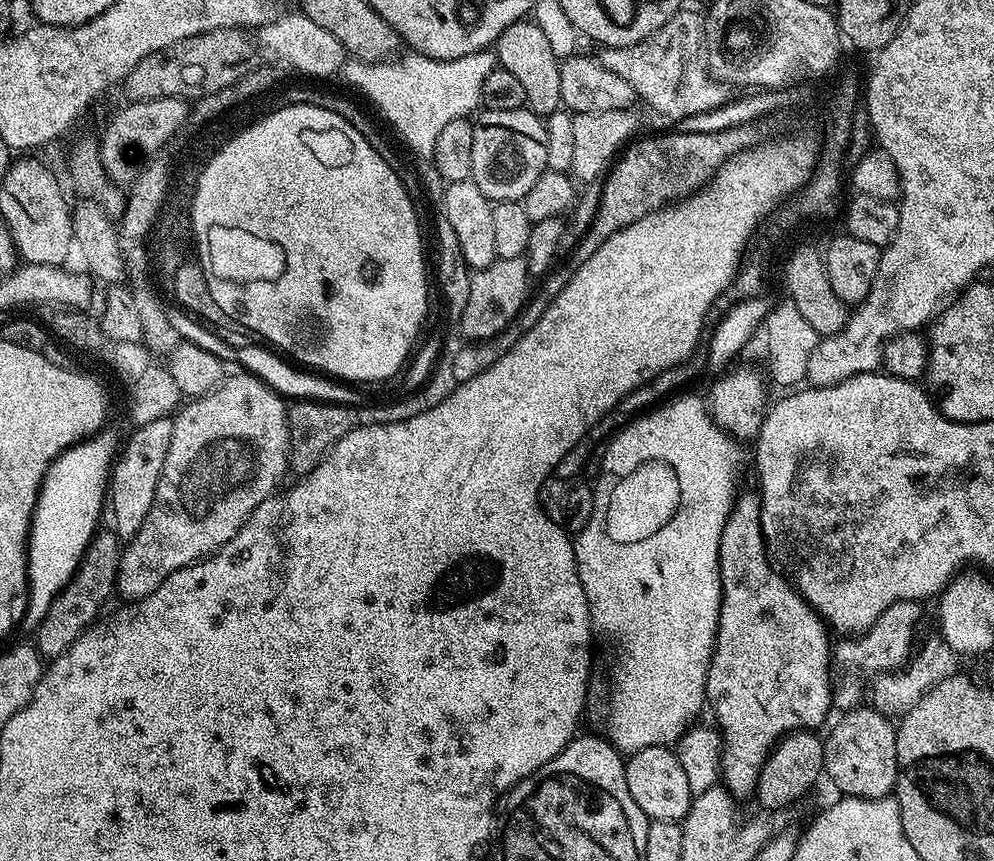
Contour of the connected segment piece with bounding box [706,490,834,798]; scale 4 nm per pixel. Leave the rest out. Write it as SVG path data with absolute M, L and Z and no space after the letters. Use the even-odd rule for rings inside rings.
M741 491L737 495L732 509L728 515L726 526L722 526L722 538L720 539L720 622L716 626L716 642L712 654L712 661L708 667L708 686L706 689L706 700L710 705L710 712L716 715L719 733L722 735L722 751L719 761L719 779L723 787L728 789L728 793L737 798L743 796L751 797L756 791L756 783L760 777L762 766L768 760L776 743L789 732L802 732L805 730L819 729L819 724L828 716L828 707L831 709L834 704L834 685L828 681L828 667L834 662L834 652L832 656L832 644L828 641L830 629L821 620L820 615L811 608L800 595L799 591L791 583L788 584L772 569L772 564L768 561L768 548L762 530L762 510L760 509L759 491Z

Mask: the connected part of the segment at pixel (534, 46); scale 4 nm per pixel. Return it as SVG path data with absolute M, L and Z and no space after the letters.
M525 18L506 26L496 40L494 53L499 67L510 70L526 90L526 107L535 116L546 118L552 112L561 111L562 78L560 77L561 57L550 50L550 41L542 35L535 19Z

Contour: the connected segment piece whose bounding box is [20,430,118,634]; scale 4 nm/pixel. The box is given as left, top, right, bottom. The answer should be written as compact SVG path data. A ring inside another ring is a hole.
M101 430L73 444L54 463L48 465L48 472L40 487L40 496L36 500L36 513L32 515L32 526L28 538L28 595L25 601L24 615L20 619L20 628L28 634L33 633L53 599L68 584L69 578L76 572L86 546L98 531L96 523L100 520L100 511L106 508L108 481L118 452L116 436L109 430Z

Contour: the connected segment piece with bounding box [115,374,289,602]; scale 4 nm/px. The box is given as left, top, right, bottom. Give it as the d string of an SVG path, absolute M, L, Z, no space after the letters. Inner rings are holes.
M241 374L242 376L229 375L221 380L218 387L214 391L206 393L204 396L198 396L189 399L175 413L172 420L172 437L170 438L170 450L166 450L166 462L162 466L162 474L158 478L158 486L154 490L154 504L146 514L146 518L142 522L142 526L130 539L123 545L120 553L120 565L118 566L118 574L116 575L115 591L124 595L125 601L141 600L146 598L146 594L150 594L154 590L158 590L158 586L170 574L174 574L178 570L182 570L186 566L196 563L197 560L203 560L204 557L217 552L226 542L230 542L230 538L234 538L234 534L238 534L238 530L250 518L250 514L259 506L266 497L273 495L281 487L280 479L283 478L284 472L289 471L288 466L288 408L279 392L272 391L258 377L249 374Z

